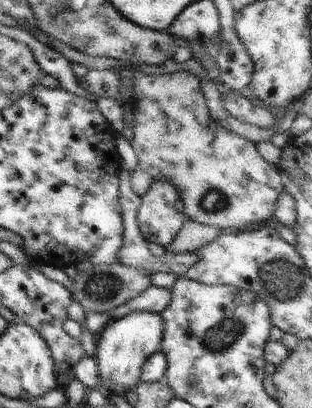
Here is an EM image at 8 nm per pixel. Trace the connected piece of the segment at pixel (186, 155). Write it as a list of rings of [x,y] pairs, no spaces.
[[[125,69],[121,72],[123,80],[130,78],[131,75],[133,75],[133,79],[135,79],[135,81],[133,81],[133,90],[135,96],[132,98],[132,100],[135,101],[135,119],[133,123],[134,137],[132,145],[138,157],[137,169],[134,169],[133,173],[130,173],[133,193],[135,193],[135,195],[142,196],[149,189],[149,186],[151,183],[153,183],[153,181],[165,179],[165,181],[169,181],[169,183],[171,183],[171,185],[173,185],[173,187],[179,191],[179,197],[181,197],[181,201],[183,201],[183,213],[185,213],[186,219],[193,221],[193,223],[197,222],[201,225],[211,225],[226,232],[240,231],[241,229],[246,229],[249,227],[252,228],[253,226],[257,227],[262,224],[274,222],[277,199],[279,199],[279,195],[281,195],[281,193],[283,193],[285,190],[282,182],[283,177],[280,175],[280,172],[276,166],[267,163],[267,161],[265,161],[265,159],[259,155],[255,143],[235,132],[231,132],[231,130],[228,131],[211,118],[209,109],[207,109],[207,106],[205,105],[203,91],[201,91],[203,87],[201,78],[184,70],[163,75],[146,75],[145,73],[141,73],[141,71],[135,71],[132,69]]]

